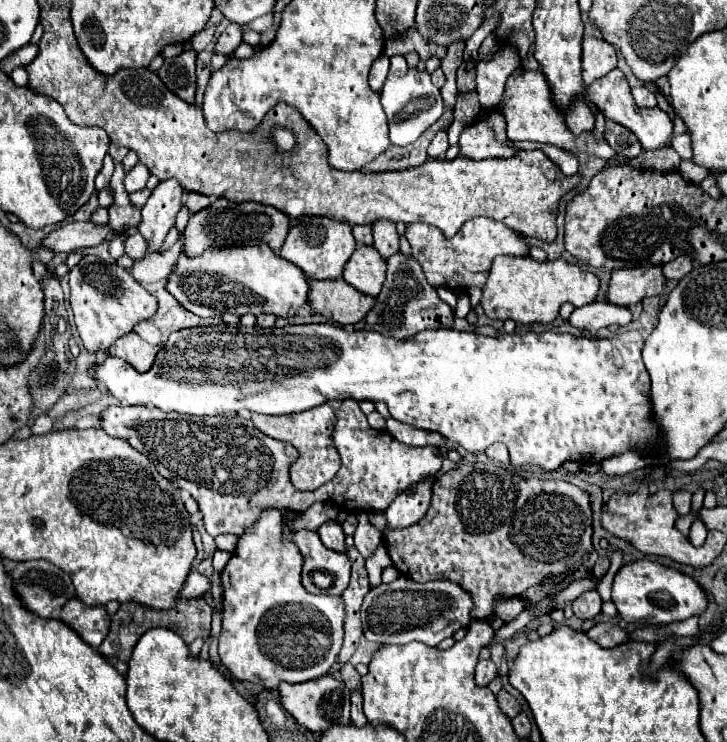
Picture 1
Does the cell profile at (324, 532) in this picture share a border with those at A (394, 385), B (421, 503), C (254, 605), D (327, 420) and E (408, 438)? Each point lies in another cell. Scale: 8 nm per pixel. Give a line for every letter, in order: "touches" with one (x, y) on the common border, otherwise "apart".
A: apart
B: apart
C: touches (324, 523)
D: apart
E: apart

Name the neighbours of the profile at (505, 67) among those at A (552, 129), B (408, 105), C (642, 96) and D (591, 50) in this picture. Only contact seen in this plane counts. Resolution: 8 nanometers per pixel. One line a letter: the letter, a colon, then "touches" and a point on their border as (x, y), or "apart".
A: touches (505, 84)
B: apart
C: apart
D: apart

